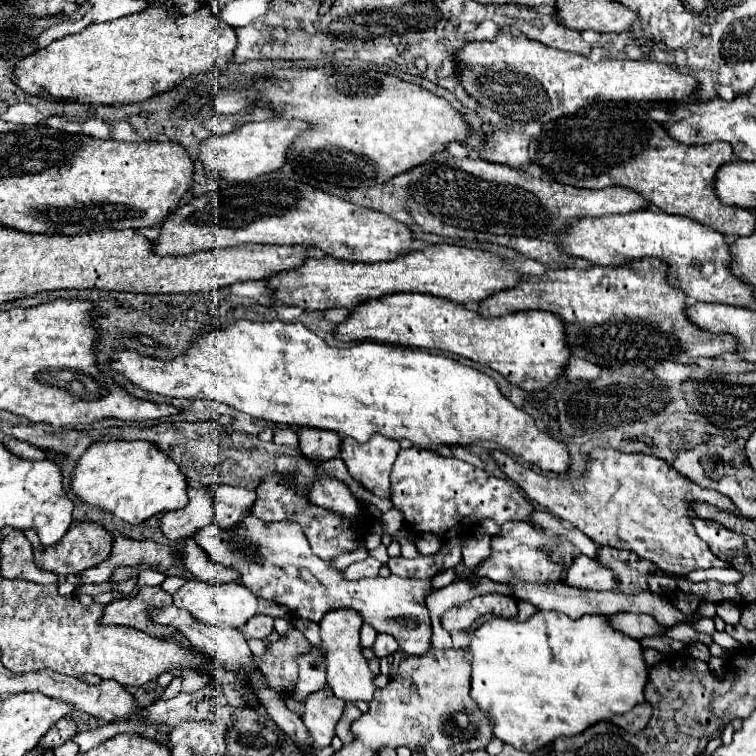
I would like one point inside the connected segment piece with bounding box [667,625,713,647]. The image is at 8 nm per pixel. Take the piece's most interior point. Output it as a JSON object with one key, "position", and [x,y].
{"position":[685,633]}

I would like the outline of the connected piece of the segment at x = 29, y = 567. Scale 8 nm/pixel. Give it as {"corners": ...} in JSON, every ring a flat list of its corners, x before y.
{"corners":[[13,529,1,541,1,575,7,579,25,579,35,583,57,583,57,575,41,571,33,563,33,549,23,531]]}

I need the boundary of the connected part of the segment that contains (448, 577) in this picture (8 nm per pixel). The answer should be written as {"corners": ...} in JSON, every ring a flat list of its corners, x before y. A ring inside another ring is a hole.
{"corners":[[453,568,443,573,437,574,435,577,432,578,431,581,434,589,440,589,454,582,455,578,456,575,455,570]]}

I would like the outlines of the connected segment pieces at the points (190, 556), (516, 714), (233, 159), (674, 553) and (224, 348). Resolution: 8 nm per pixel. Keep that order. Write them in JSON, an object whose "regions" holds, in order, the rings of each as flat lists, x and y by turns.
{"regions":[[[193,539,185,541,185,551,183,551,183,565,187,567,187,571,191,571,193,577,207,581,207,583,239,583,239,573,227,567,221,567,217,563,213,563,207,553,203,553,203,549,199,549,199,545]],[[537,611,533,617,529,617,527,621,513,621,513,619,489,619,485,621,479,629,475,629,475,637,471,641,471,645,467,647,467,651,473,655,473,679,471,679,471,697,475,699,475,703,479,705,479,709,483,713,489,713,491,721,493,721,493,735,497,739,501,739,503,743,513,745,515,749,521,751,537,751,545,745,551,745,557,737,573,737,583,733,587,727,599,723,599,721,611,721,613,715,619,713,627,713,631,711,637,703,643,703,645,697,645,685,647,685,647,665,643,659,643,647,637,639,617,631,611,627,609,619,603,615,583,615,579,619,571,619,563,613,555,613,555,611]],[[285,119,245,123,227,135,209,137,201,141,197,157,203,163,207,177,219,175,225,181,253,181,265,173,277,171,285,163,287,151,295,141,295,137,305,133,307,129,309,125,303,121,285,121]],[[595,449,587,459,587,473,581,479,539,475,501,451,493,451,493,457,501,465,503,473,525,491,529,501,541,505,555,517,569,521,597,545,629,549,641,559,655,563,667,575,731,567,727,561,715,557,707,543,697,537,689,509,693,501,703,501,723,509,725,513,739,513,733,501,713,489,699,487,655,455,627,455,613,449]],[[237,321,227,329,197,337,189,353,173,361,141,357,135,351,119,351,115,357,121,361,111,361,111,367,145,391,183,399,215,399,251,417,279,425,329,429,353,437,357,443,367,443,375,433,379,433,395,441,407,439,413,447,433,453,437,453,439,447,467,447,479,441,495,441,503,449,543,471,561,475,569,469,567,445,563,445,563,441,555,441,549,433,539,431,533,417,517,409,497,389,497,383,489,375,449,357,431,355,419,349,403,349,373,341,363,341,349,349,333,349,299,321]]]}

